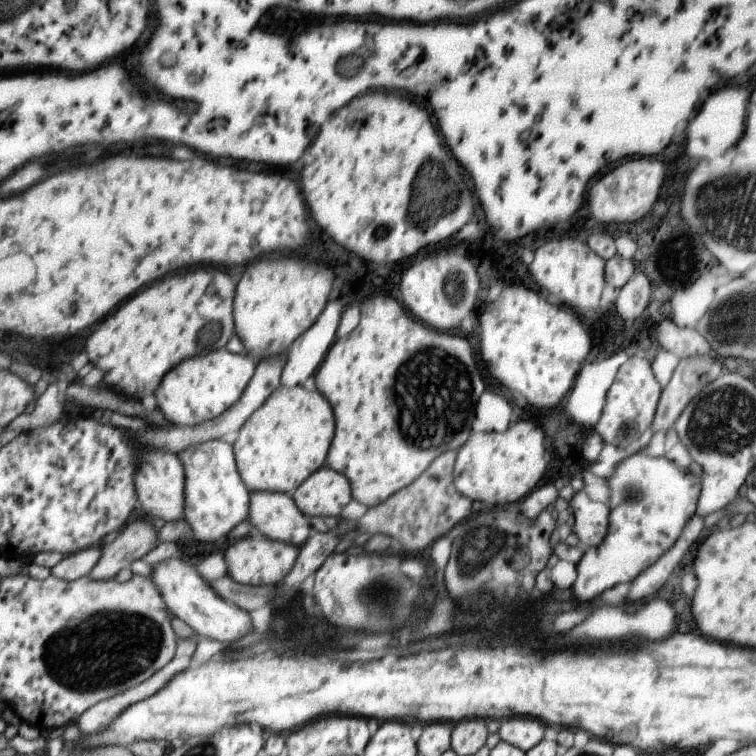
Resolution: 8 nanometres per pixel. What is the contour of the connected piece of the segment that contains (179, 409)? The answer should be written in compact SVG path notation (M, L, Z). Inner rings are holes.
M223 348L197 354L183 360L179 368L171 368L169 376L165 376L165 384L161 384L161 392L155 392L156 406L169 425L185 427L205 423L240 400L255 370L255 364L245 353L230 353Z

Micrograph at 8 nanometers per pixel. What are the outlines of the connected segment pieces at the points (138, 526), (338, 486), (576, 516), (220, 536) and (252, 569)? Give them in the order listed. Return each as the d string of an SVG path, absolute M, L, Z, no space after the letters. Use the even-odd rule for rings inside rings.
M140 519L133 520L133 524L127 524L112 542L103 544L103 556L90 572L91 578L97 582L113 579L119 570L127 569L157 544L159 540L153 526Z
M328 466L308 476L290 495L296 507L306 517L339 517L345 504L351 500L346 476Z
M583 490L573 494L568 505L572 509L572 518L574 522L572 524L571 532L575 534L579 544L584 548L589 546L600 546L605 539L605 532L608 532L608 505L605 505L599 501L589 500L589 496Z
M215 439L177 452L179 460L189 464L189 516L183 518L191 528L194 540L215 544L227 539L227 534L248 518L249 488L236 468L235 452L223 440Z
M248 535L235 539L224 552L227 575L233 582L243 586L261 586L261 584L278 584L289 574L299 556L299 548L287 542L269 540L260 535Z

